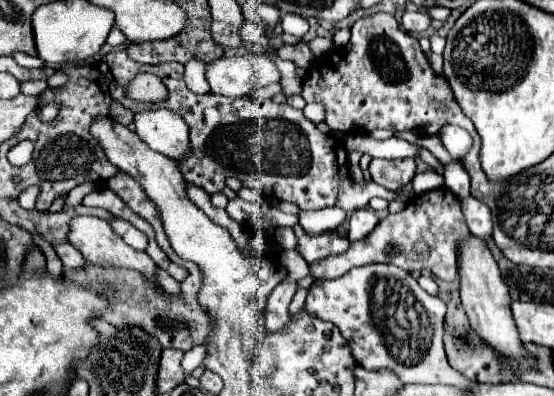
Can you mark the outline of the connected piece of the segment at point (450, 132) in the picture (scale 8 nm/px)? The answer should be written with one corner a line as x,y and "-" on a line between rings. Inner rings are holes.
445,126
443,130
439,130
439,138
447,152
457,160
471,148
471,136
459,126

